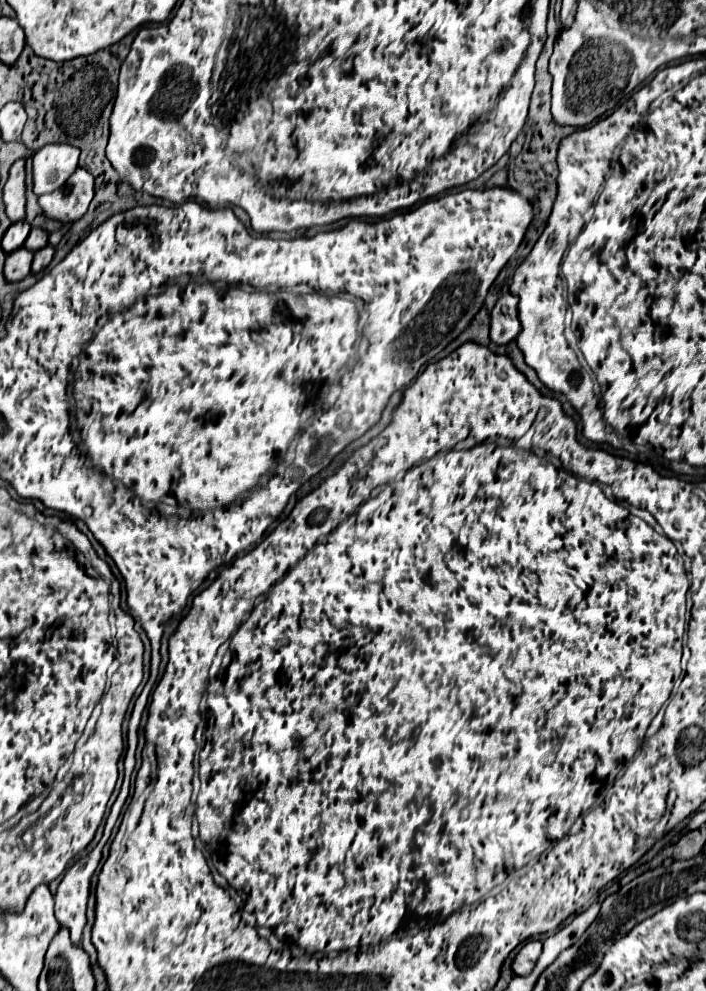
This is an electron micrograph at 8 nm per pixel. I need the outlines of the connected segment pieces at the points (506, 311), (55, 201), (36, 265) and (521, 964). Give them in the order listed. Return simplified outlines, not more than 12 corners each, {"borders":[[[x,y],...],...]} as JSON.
{"borders":[[[501,297],[491,311],[491,341],[519,335],[517,297]],[[77,169],[39,197],[49,219],[73,223],[93,199],[93,175]],[[51,245],[35,251],[31,273],[41,273],[53,259]],[[529,941],[517,953],[513,971],[529,975],[537,963],[541,941]]]}

